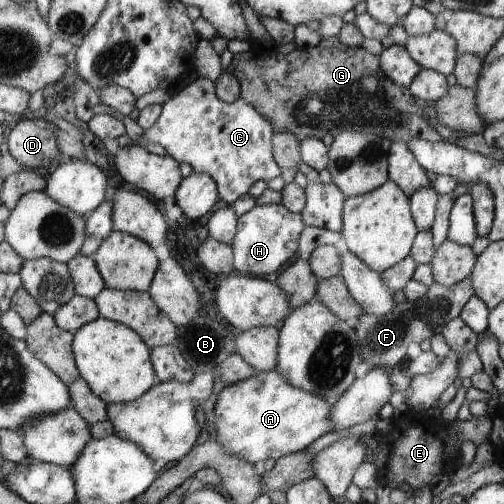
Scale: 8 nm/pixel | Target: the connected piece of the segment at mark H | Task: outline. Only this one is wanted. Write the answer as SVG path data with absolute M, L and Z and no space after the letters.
M282 202L276 204L272 203L271 205L256 205L246 214L239 216L237 220L237 231L230 244L233 248L234 273L259 277L268 276L268 274L276 274L278 270L282 270L282 268L290 262L290 258L296 254L300 232L306 228L306 223L302 222L302 217L302 214L289 211Z

